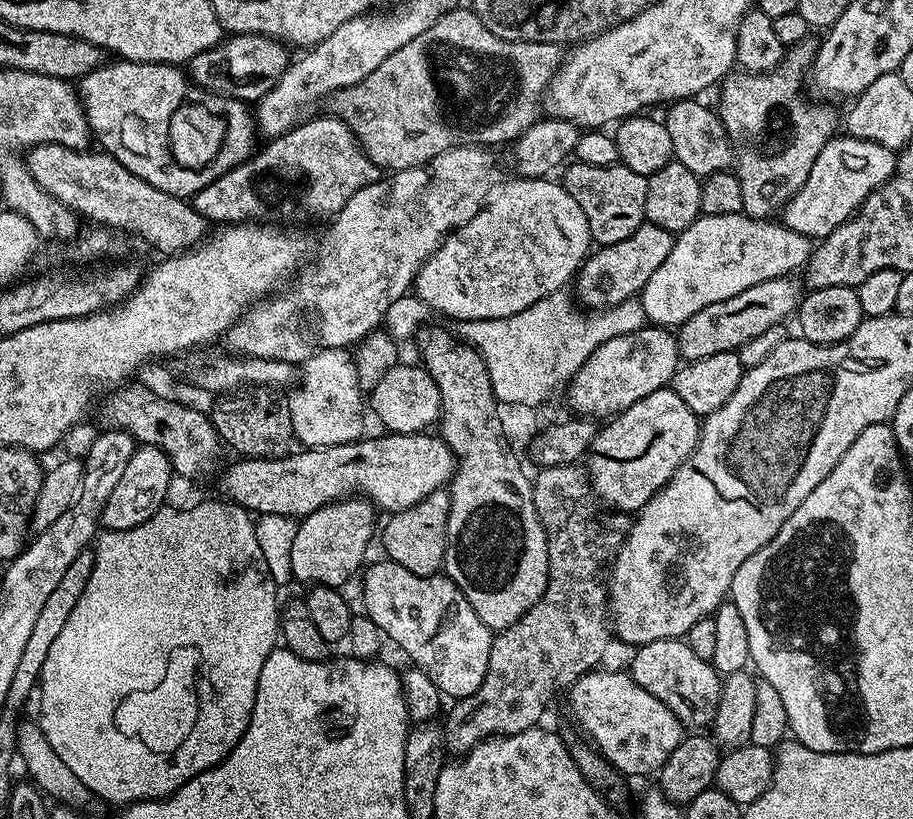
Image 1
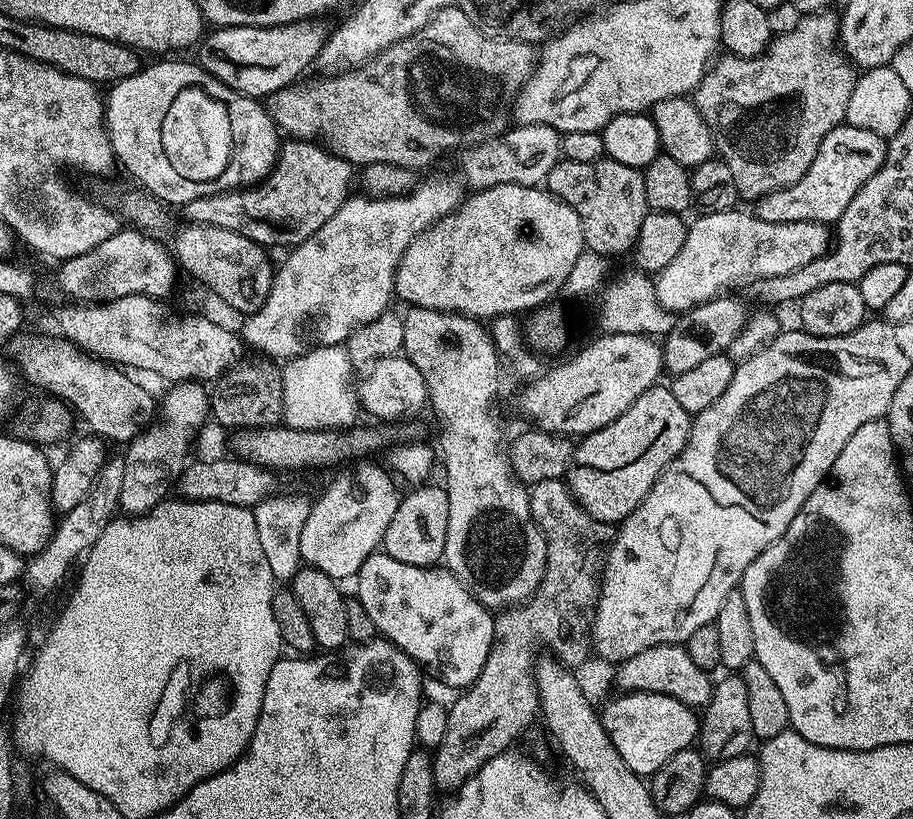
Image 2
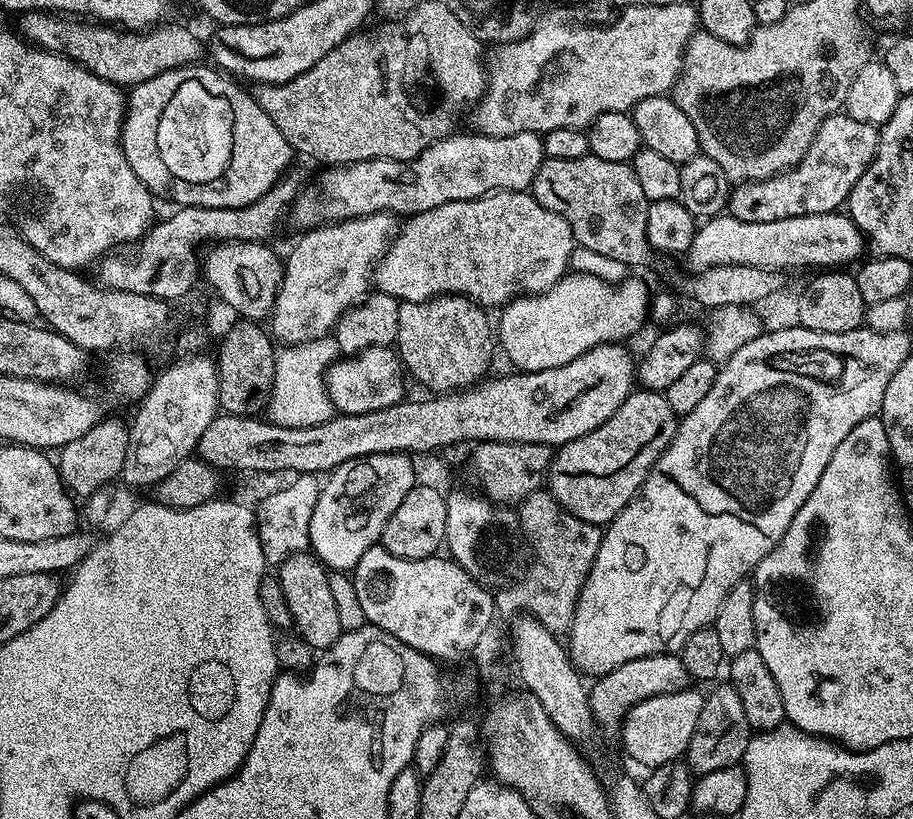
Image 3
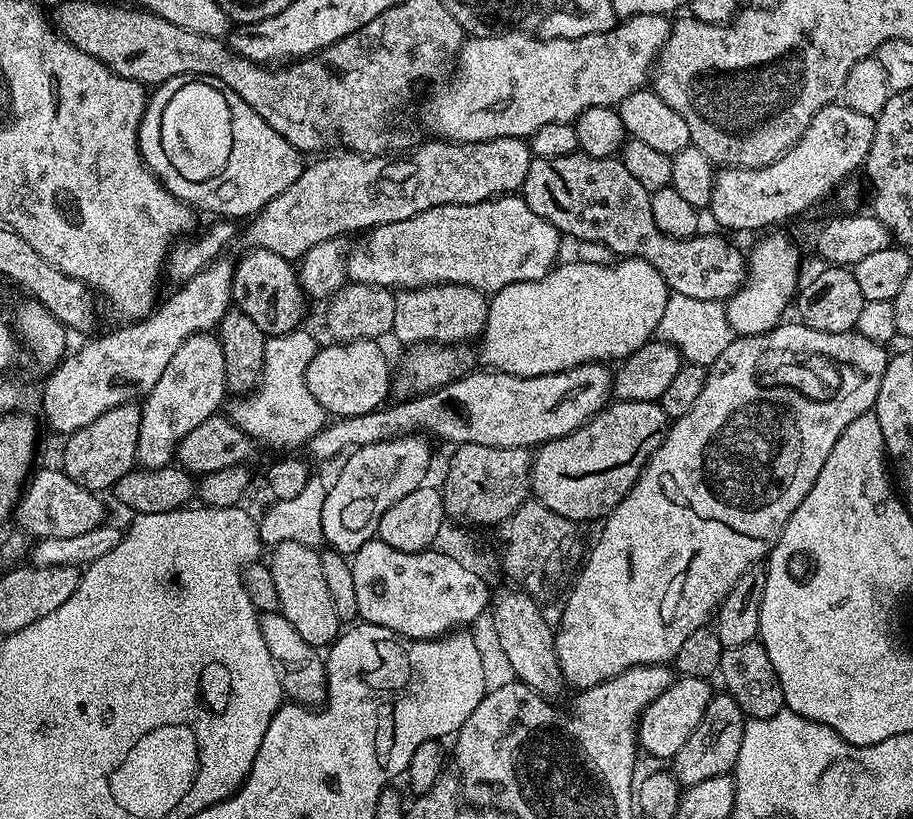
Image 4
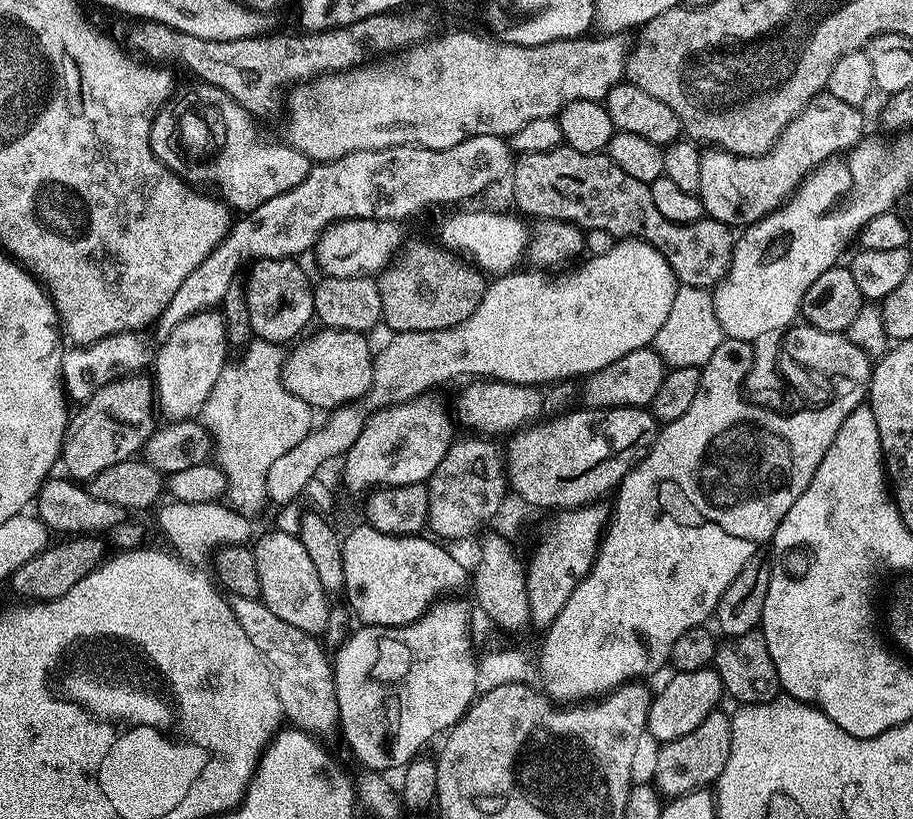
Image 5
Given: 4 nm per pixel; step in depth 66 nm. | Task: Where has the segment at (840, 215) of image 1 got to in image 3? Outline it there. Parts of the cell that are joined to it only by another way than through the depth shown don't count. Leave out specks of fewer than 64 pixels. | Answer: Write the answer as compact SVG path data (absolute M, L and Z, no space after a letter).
M847 114L826 118L818 126L818 134L814 134L802 162L777 176L735 185L728 198L727 215L742 222L778 222L782 218L835 212L847 201L866 166L870 166L879 141L875 124L858 122Z

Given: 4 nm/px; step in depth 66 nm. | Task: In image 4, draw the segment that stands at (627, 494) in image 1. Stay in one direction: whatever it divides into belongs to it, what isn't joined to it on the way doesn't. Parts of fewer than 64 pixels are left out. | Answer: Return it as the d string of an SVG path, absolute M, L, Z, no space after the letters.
M616 400L609 403L578 430L539 445L538 451L532 457L531 495L540 500L542 506L554 510L554 514L562 514L562 518L573 522L596 519L599 521L601 518L607 518L618 506L618 502L626 498L626 494L632 489L650 457L658 450L658 446L662 446L669 427L668 415L655 400Z

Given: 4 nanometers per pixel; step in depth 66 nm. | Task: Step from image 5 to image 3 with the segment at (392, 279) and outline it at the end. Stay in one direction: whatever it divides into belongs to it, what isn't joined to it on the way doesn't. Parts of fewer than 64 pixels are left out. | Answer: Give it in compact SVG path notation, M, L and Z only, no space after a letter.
M435 296L432 300L426 302L403 302L398 310L398 334L396 335L396 343L394 345L399 358L400 363L404 365L407 375L412 376L421 384L424 388L429 388L429 393L443 394L445 392L458 392L465 388L473 387L480 383L489 375L488 367L492 364L492 355L498 352L498 340L494 335L494 320L488 316L489 313L485 311L479 304L475 304L473 300L468 299L466 296Z

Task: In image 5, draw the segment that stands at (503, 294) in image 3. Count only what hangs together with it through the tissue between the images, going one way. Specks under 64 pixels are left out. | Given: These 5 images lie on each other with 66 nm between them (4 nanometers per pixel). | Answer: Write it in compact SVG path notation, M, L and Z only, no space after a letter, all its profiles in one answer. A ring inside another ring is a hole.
M456 210L453 216L448 216L444 221L440 224L440 240L439 243L443 245L443 247L447 248L449 252L454 252L459 254L461 257L467 258L475 267L479 268L481 272L485 274L491 274L493 277L498 277L505 275L510 272L515 272L517 269L521 267L520 263L525 263L526 253L528 251L528 245L530 243L530 228L527 228L526 225L523 224L525 221L521 219L519 215L511 216L508 212L460 212L464 210ZM341 220L325 230L316 242L314 257L324 276L334 278L354 278L355 276L379 277L385 268L397 259L398 253L405 247L404 232L399 223L394 220Z

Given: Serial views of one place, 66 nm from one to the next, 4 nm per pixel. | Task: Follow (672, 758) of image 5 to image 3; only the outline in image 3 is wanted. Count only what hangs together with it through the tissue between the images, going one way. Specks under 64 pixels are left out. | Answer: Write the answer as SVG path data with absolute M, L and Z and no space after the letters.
M717 683L717 688L705 695L702 714L698 714L698 726L694 726L694 738L688 743L686 763L696 774L737 767L754 735L750 722L746 722L738 690L734 690L731 683L723 683Z

